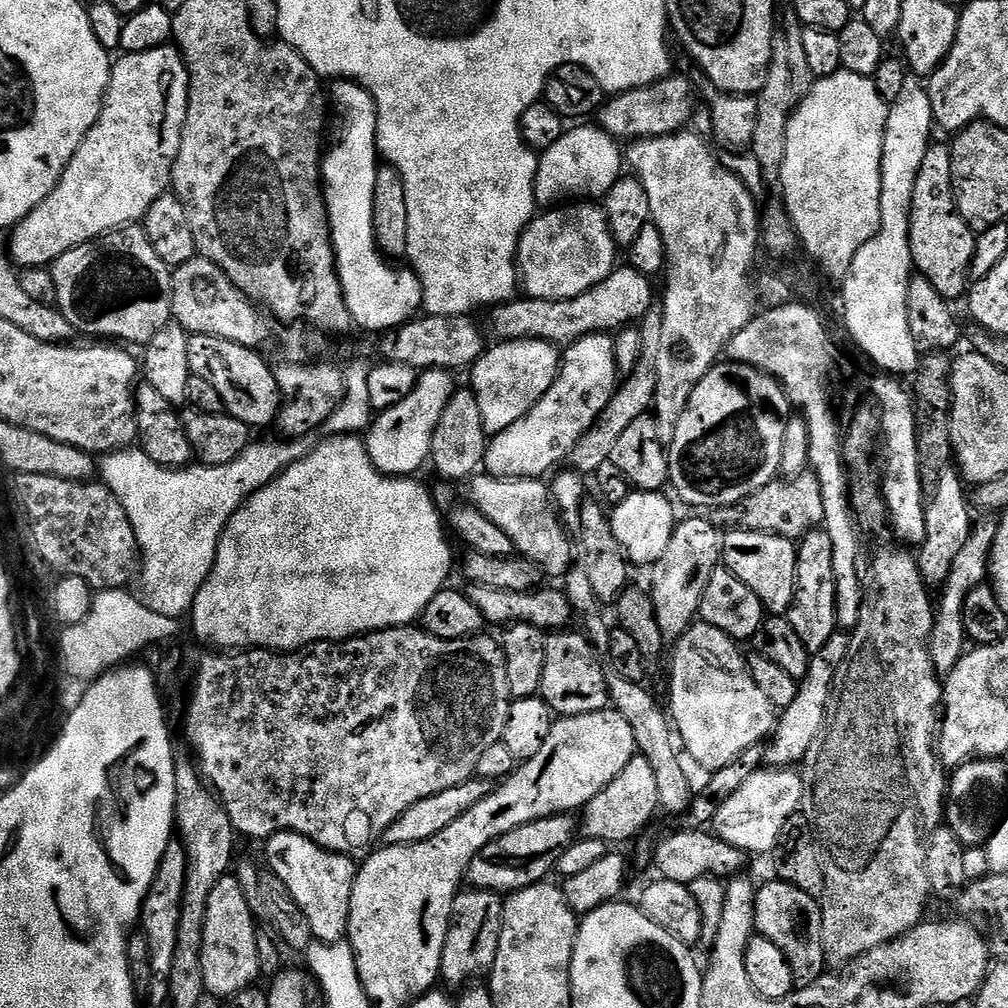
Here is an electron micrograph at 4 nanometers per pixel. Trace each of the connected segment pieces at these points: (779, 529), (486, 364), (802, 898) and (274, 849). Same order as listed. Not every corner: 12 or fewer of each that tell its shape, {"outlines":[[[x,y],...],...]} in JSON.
{"outlines":[[[810,470],[715,509],[721,530],[796,542],[824,523]],[[505,340],[470,369],[489,437],[550,390],[562,352]],[[769,879],[754,922],[796,988],[825,975],[821,901]],[[293,832],[269,836],[313,937],[348,934],[357,861]]]}

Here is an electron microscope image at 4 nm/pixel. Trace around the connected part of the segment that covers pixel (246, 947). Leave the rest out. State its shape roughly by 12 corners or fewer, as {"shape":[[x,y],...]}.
{"shape":[[235,875],[206,902],[202,978],[227,998],[261,979],[254,909]]}

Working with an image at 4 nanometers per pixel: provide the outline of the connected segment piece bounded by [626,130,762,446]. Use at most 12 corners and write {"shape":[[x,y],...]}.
{"shape":[[689,130],[626,164],[666,242],[660,441],[758,311],[762,216]]}

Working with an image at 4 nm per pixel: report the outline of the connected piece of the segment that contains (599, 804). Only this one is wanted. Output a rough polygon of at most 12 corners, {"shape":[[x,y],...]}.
{"shape":[[637,754],[584,805],[585,840],[635,841],[659,808]]}

